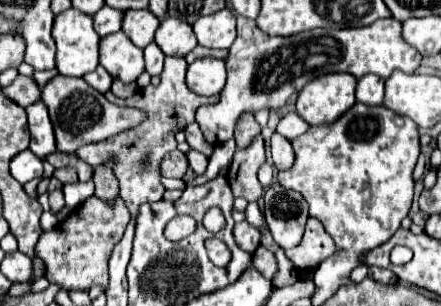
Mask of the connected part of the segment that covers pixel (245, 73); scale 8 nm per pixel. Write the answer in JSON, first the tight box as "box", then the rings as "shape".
{"box":[196,18,422,144],"shape":[[[238,18],[238,36],[232,44],[226,68],[228,80],[220,92],[220,102],[214,106],[200,106],[196,110],[196,122],[200,124],[210,144],[226,142],[232,138],[236,122],[242,114],[256,114],[258,110],[278,110],[288,98],[304,88],[312,78],[332,72],[346,72],[356,78],[366,74],[378,74],[388,78],[394,70],[412,74],[422,60],[416,48],[408,46],[400,32],[402,24],[394,18],[378,20],[364,28],[314,28],[296,36],[268,36],[254,20]]]}

